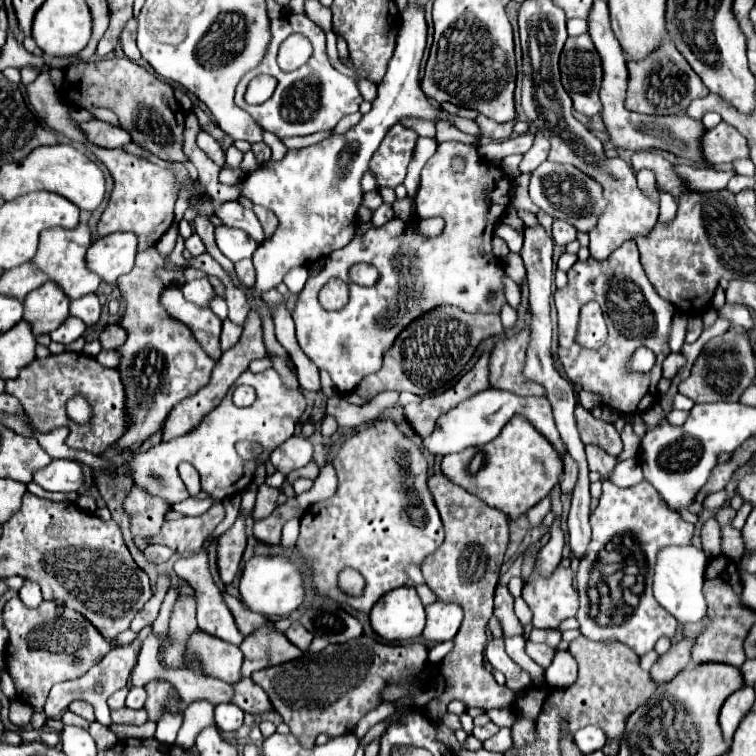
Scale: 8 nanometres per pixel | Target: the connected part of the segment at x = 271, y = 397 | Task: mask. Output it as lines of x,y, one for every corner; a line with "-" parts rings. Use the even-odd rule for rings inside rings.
273,368
259,372
259,374
253,374
253,372
247,370
237,378
235,384
231,386
231,390
223,398
223,402
215,410
211,410
203,418
203,422
195,430
191,430
187,436
181,436
181,438
171,440
171,442
157,444
147,452
133,454
125,462
125,468
131,474
131,482
137,488
145,488
145,492
151,492
153,496
163,498
167,504
181,502
189,498
190,495
179,476
177,468
181,460
187,460
199,470
201,488
209,496
223,500
227,496
241,494
245,490
245,486
249,486
249,482
253,480
253,474
257,470
257,460
243,460
235,452
235,442
239,442
239,440
259,442
263,448
267,448
267,452
263,452
263,464
265,464
269,460
271,450
277,448
279,444
283,444
283,440
287,440
289,436
293,436
295,424
305,410
305,398
299,390
289,392
287,388
283,388
283,382
-
235,384
251,384
255,388
257,400
253,402
253,406
237,408
233,404
231,394
235,390
-
155,474
159,476
159,480
153,478

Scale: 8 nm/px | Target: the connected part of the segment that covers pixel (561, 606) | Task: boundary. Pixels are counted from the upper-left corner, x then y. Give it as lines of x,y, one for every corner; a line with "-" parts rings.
557,566
549,576
531,572
523,584
523,600
533,610
535,628
559,628
565,618
575,616
579,594
573,588
571,568

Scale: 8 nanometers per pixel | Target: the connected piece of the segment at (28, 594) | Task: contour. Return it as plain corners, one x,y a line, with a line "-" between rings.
25,580
23,588
19,590
19,598
21,598
21,602
23,602
25,606
29,606
29,608
39,606
39,604
43,602
43,596
41,596
41,590
39,590
39,584

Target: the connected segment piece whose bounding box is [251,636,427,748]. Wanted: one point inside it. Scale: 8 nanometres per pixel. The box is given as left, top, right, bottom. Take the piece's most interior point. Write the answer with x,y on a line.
312,699

